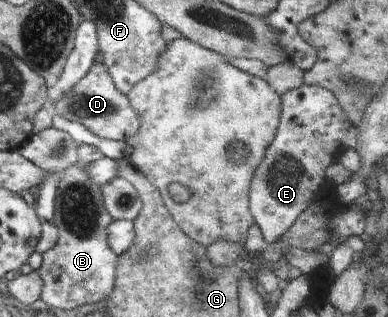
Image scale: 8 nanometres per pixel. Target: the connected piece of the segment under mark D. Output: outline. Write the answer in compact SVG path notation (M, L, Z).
M94 62L89 73L80 79L71 89L59 96L50 109L52 115L61 115L69 121L84 125L97 137L106 140L127 140L140 128L140 115L110 78L103 62Z

